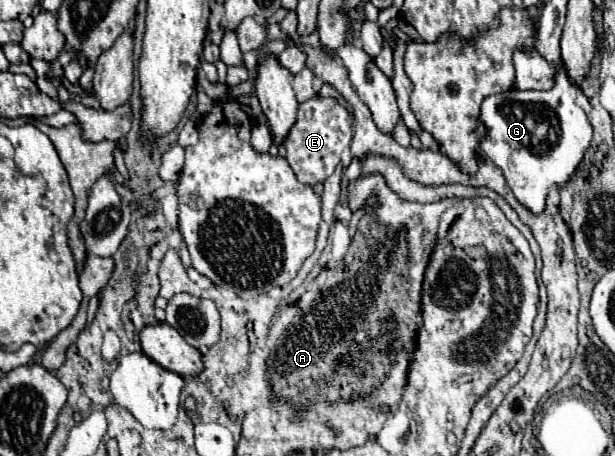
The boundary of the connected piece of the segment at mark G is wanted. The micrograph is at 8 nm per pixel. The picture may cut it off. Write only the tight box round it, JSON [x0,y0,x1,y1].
[480,67,592,215]

